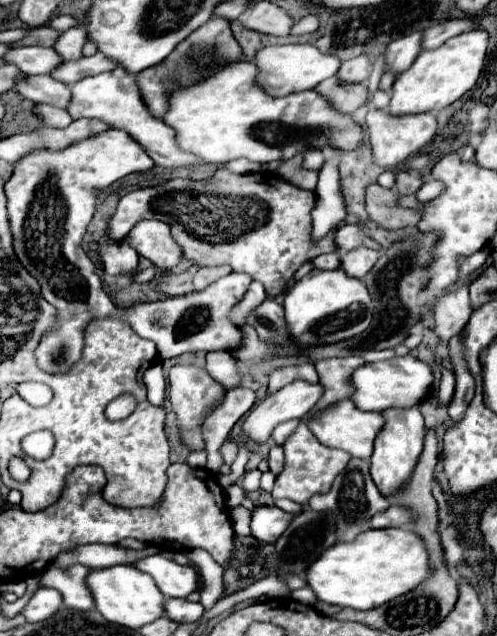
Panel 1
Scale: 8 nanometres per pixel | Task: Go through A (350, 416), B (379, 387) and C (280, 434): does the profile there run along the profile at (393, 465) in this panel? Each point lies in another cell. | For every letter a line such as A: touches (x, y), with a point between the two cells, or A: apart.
A: touches (377, 434)
B: touches (398, 407)
C: apart

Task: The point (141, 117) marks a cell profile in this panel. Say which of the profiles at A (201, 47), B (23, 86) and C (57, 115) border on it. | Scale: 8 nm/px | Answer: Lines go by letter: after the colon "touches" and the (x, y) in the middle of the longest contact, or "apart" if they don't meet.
A: touches (143, 100)
B: touches (70, 97)
C: touches (68, 113)

